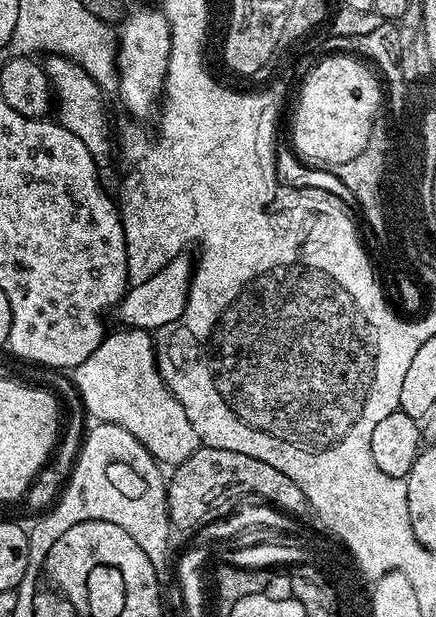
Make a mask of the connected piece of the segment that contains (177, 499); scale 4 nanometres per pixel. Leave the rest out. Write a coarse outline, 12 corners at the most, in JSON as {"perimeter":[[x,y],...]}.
{"perimeter":[[201,446],[166,483],[173,529],[201,530],[245,498],[293,518],[308,496],[282,470]]}

